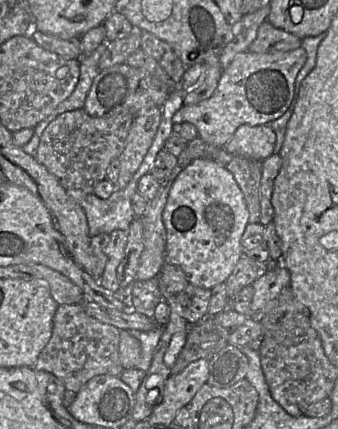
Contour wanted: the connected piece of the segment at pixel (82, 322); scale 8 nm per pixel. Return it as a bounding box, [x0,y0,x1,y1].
[33,305,124,393]

